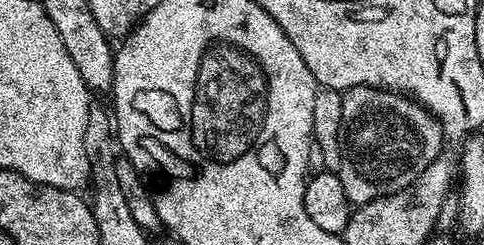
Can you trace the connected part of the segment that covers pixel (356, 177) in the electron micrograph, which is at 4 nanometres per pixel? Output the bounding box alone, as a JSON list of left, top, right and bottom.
[338,84,444,206]

